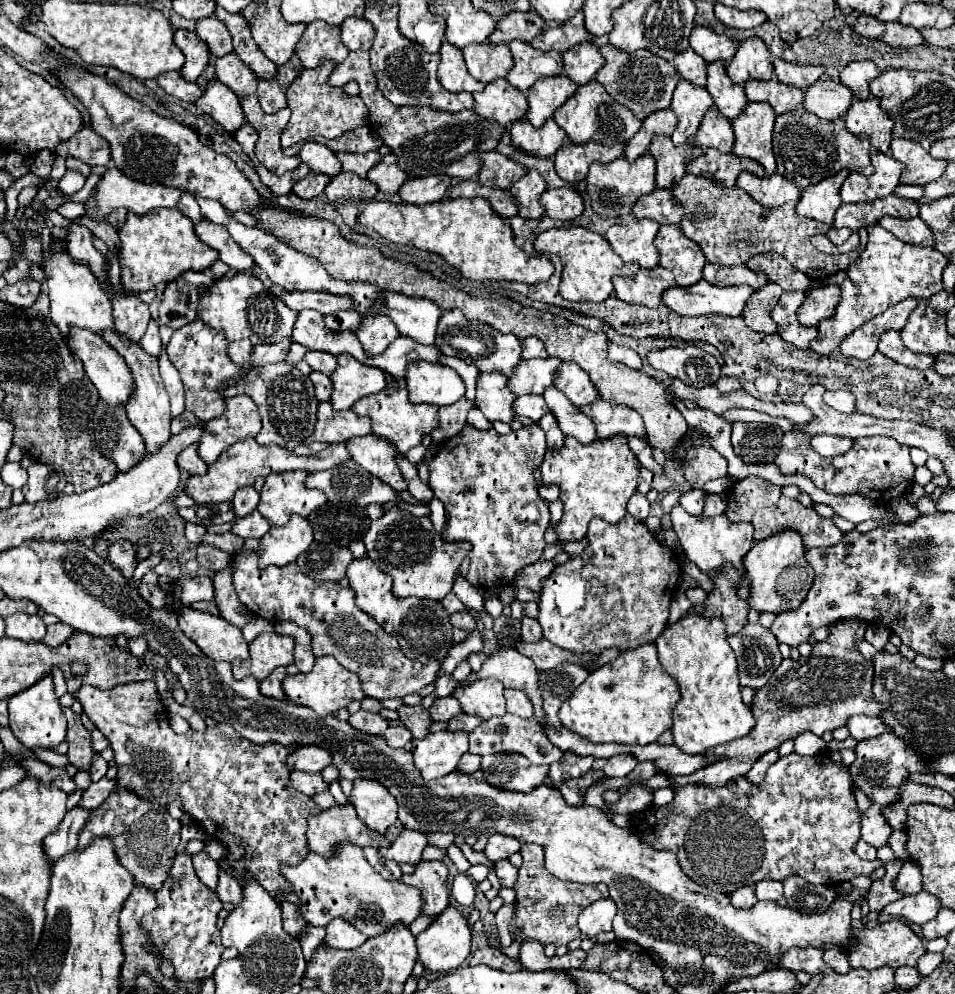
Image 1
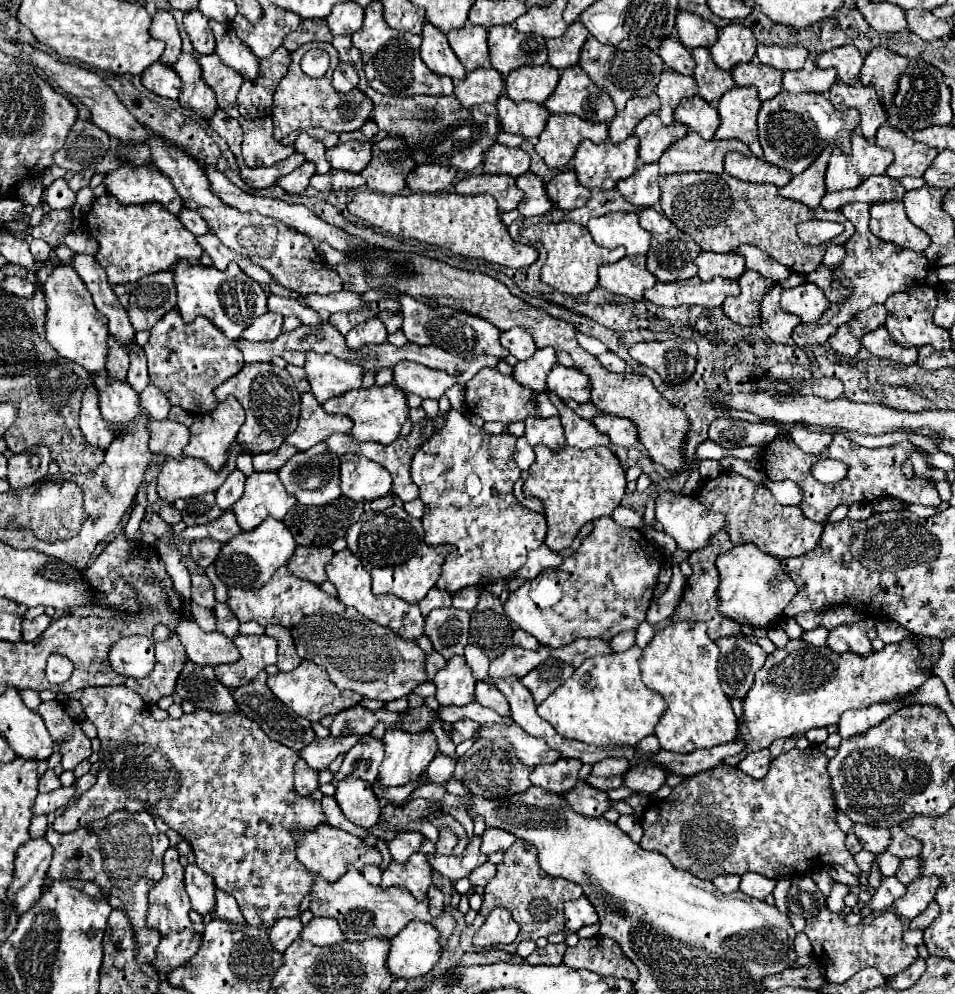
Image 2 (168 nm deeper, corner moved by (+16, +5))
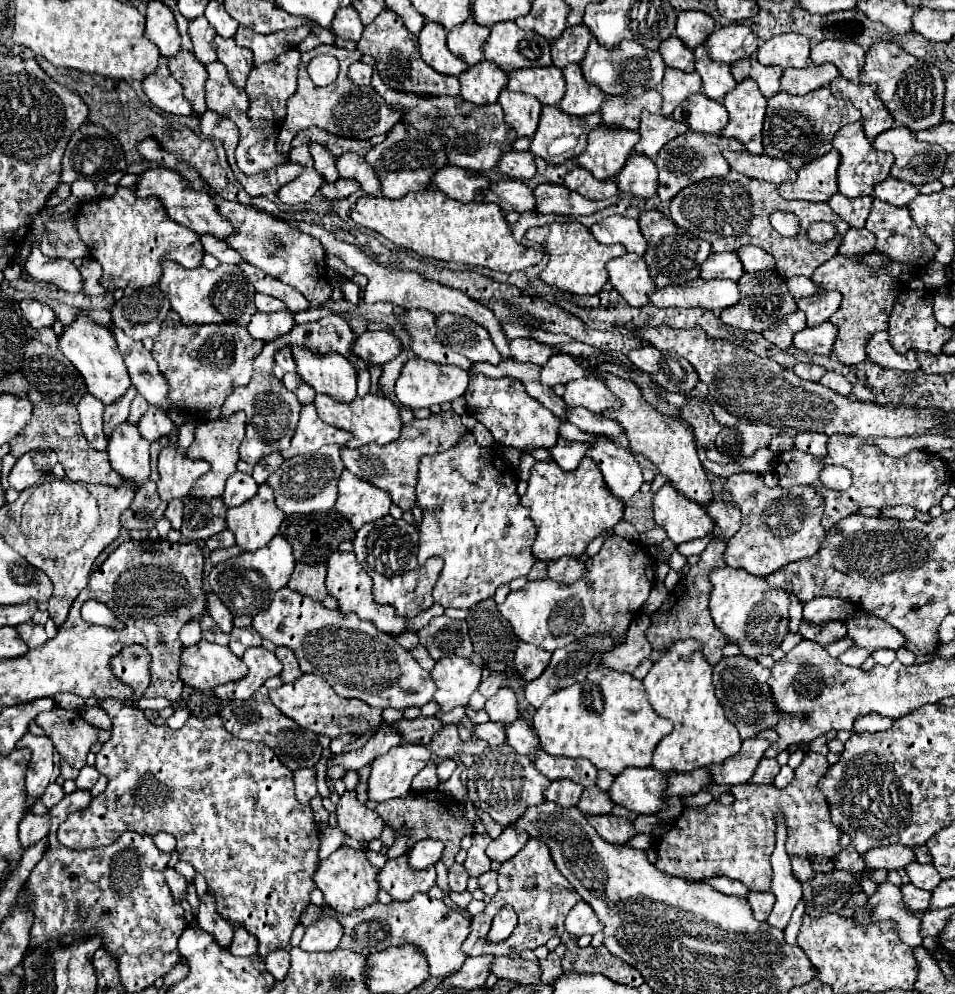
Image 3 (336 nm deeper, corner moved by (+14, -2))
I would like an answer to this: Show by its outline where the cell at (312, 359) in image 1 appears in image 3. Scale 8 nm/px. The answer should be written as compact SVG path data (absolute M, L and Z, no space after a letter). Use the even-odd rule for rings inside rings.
M286 348L286 350L278 350L278 354L274 354L274 362L276 362L284 372L294 372L294 370L296 370L292 352L290 352L288 348Z

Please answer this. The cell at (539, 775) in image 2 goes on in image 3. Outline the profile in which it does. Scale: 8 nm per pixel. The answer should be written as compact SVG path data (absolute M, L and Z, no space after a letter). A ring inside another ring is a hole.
M558 780L558 782L552 782L550 788L546 790L544 798L550 800L550 802L556 802L558 806L564 806L564 808L570 808L570 806L576 806L580 796L582 796L582 786L576 786L574 782L568 782L568 780Z

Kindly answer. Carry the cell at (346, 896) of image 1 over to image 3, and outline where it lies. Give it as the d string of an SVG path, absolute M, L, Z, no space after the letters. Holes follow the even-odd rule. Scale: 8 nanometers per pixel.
M414 894L414 898L406 902L390 902L390 904L376 902L374 906L356 910L350 916L340 916L326 906L324 914L336 916L344 928L340 948L354 950L356 954L362 956L380 952L388 946L414 944L418 950L422 950L430 974L438 978L444 978L444 974L458 972L466 960L466 954L462 952L462 942L470 934L470 924L472 924L470 918L462 916L456 910L446 908L442 900L428 898L428 894Z

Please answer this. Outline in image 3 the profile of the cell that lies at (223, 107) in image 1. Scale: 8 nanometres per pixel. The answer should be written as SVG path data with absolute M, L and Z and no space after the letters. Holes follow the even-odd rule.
M180 50L176 56L168 58L168 68L172 76L182 84L186 100L192 104L194 112L200 116L206 112L204 102L204 82L206 82L206 68L200 64L190 50Z

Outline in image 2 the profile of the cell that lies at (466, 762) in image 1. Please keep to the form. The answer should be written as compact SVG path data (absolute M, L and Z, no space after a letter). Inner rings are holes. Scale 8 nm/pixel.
M438 753L434 757L434 761L428 765L426 773L428 773L428 777L430 777L432 783L442 783L442 781L448 781L452 777L454 767L456 767L456 761L452 757Z

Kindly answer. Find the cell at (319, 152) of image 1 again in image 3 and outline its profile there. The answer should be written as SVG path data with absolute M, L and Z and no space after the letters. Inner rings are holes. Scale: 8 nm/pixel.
M310 144L310 154L314 158L316 170L326 178L326 182L336 182L340 178L336 170L336 158L320 144Z

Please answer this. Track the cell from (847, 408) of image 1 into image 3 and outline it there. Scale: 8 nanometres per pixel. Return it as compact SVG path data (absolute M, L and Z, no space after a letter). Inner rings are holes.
M828 370L828 372L820 378L820 384L832 388L834 392L838 392L838 394L842 394L842 396L848 396L848 394L852 392L852 384L850 384L840 372L834 372L834 370Z

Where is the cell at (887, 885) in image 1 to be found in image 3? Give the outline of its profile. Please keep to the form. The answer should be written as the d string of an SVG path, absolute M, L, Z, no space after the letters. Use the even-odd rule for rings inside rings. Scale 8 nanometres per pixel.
M902 884L902 894L904 894L904 902L906 906L916 912L926 912L930 908L930 892L928 890L920 890L914 884Z

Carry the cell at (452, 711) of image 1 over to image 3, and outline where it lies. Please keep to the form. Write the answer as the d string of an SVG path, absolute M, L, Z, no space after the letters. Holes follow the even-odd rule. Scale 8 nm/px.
M518 718L516 722L512 722L508 728L506 728L506 736L508 736L508 744L518 752L518 754L526 754L526 758L534 760L536 752L540 750L540 742L538 742L538 736L534 734L532 726Z

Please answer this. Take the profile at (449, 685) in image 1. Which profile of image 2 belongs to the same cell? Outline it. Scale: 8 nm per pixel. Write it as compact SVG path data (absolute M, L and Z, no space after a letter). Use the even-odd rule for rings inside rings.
M436 651L432 655L426 655L426 673L428 673L430 681L434 679L436 671L440 671L444 667L444 663L446 663L446 659L440 653L436 653Z

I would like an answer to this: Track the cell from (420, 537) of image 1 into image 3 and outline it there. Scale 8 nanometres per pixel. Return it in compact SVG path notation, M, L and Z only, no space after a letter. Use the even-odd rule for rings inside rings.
M384 516L378 522L366 524L356 532L354 538L354 554L364 570L374 580L374 600L378 604L390 604L402 618L414 618L416 614L428 610L434 604L432 588L440 576L442 560L432 558L424 566L418 564L418 528L396 520L392 516Z

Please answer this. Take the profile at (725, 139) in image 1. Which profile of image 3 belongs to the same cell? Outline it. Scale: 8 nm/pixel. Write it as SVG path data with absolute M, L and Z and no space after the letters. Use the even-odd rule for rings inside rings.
M702 92L692 94L690 98L686 98L686 102L676 106L672 118L678 122L686 122L692 132L704 134L718 134L728 122L724 104L706 98Z

